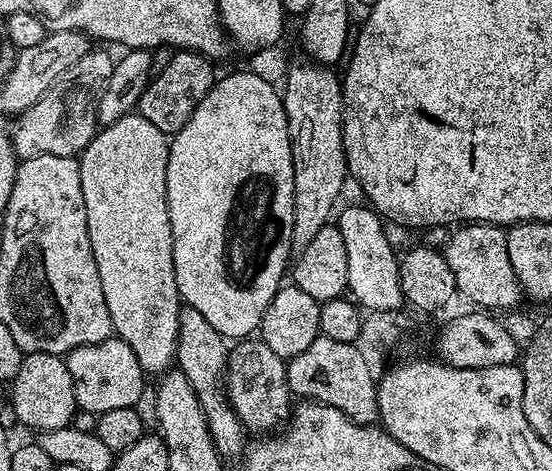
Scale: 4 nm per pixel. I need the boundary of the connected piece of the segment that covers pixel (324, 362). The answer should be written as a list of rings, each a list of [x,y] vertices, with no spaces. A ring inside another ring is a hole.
[[[322,336],[287,362],[287,386],[296,399],[331,406],[358,424],[374,423],[379,412],[377,378],[371,374],[373,367],[365,364],[365,356],[361,356],[356,343],[341,344],[341,340]]]

